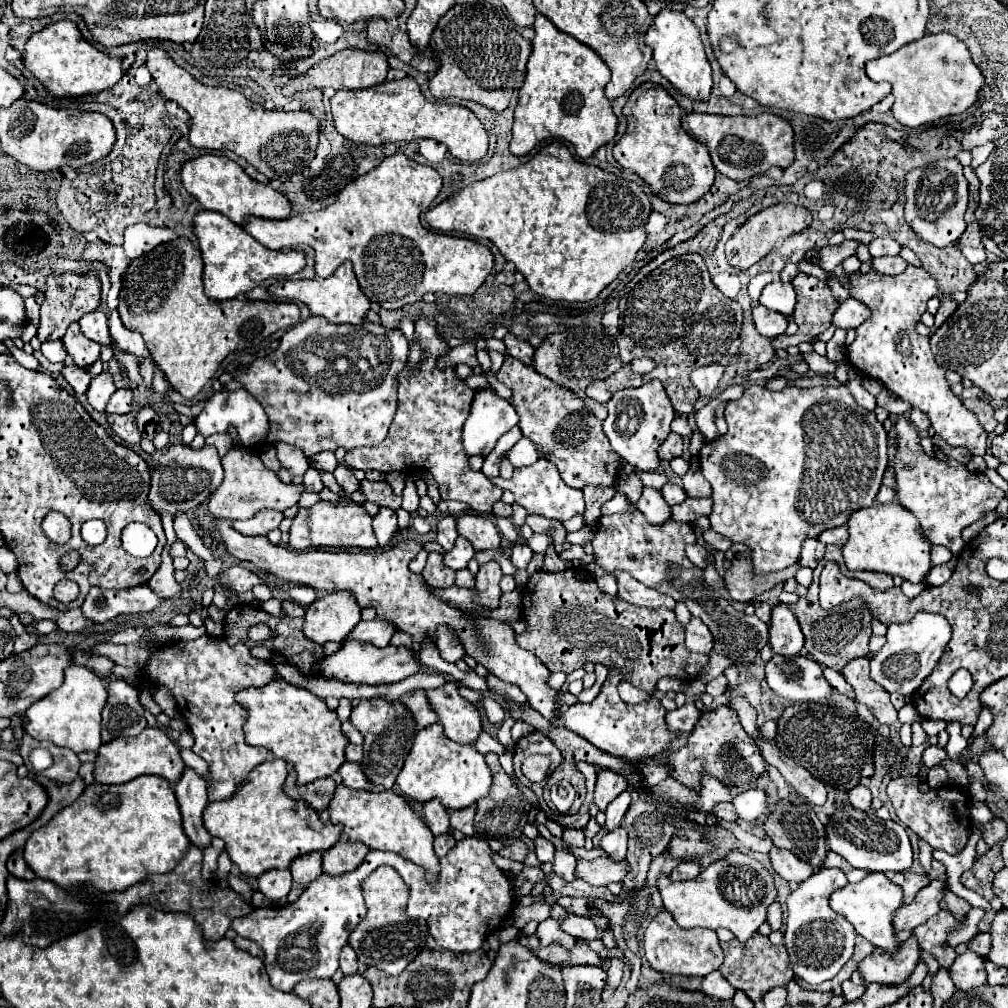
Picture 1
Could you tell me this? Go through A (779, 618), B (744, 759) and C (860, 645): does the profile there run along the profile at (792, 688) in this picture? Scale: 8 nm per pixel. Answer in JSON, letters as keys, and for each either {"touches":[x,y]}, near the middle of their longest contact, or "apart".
{"A":{"touches":[786,655]},"B":"apart","C":{"touches":[814,659]}}

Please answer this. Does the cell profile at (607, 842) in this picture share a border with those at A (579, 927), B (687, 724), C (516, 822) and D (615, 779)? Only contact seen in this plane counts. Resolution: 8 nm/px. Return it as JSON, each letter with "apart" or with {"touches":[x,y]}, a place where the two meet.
{"A":"apart","B":"apart","C":"apart","D":"apart"}

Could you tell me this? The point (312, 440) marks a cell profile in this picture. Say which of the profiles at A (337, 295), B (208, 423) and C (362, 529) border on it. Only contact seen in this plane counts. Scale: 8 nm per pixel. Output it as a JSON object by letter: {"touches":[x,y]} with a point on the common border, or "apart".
{"A":{"touches":[337,323]},"B":{"touches":[264,411]},"C":"apart"}

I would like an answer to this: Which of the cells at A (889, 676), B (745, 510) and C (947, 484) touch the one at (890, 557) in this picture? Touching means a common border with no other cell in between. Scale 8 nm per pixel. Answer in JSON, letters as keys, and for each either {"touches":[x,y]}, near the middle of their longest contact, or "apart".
{"A":"apart","B":{"touches":[858,510]},"C":{"touches":[917,522]}}

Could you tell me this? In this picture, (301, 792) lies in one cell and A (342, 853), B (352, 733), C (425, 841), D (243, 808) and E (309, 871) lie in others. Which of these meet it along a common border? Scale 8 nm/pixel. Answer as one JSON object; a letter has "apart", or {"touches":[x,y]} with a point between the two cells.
{"A":"apart","B":"apart","C":{"touches":[332,795]},"D":{"touches":[294,798]},"E":"apart"}

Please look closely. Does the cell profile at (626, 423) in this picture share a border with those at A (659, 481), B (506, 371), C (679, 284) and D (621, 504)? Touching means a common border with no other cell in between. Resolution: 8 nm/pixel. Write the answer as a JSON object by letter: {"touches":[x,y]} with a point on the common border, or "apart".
{"A":{"touches":[646,471]},"B":{"touches":[610,442]},"C":{"touches":[642,385]},"D":"apart"}

